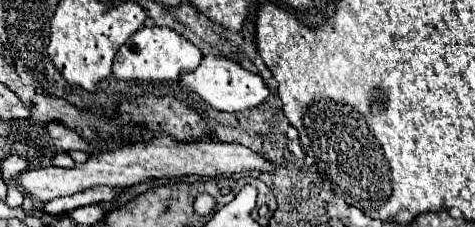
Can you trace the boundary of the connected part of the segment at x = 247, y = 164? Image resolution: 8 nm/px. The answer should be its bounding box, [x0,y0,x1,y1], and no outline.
[19,134,275,202]

